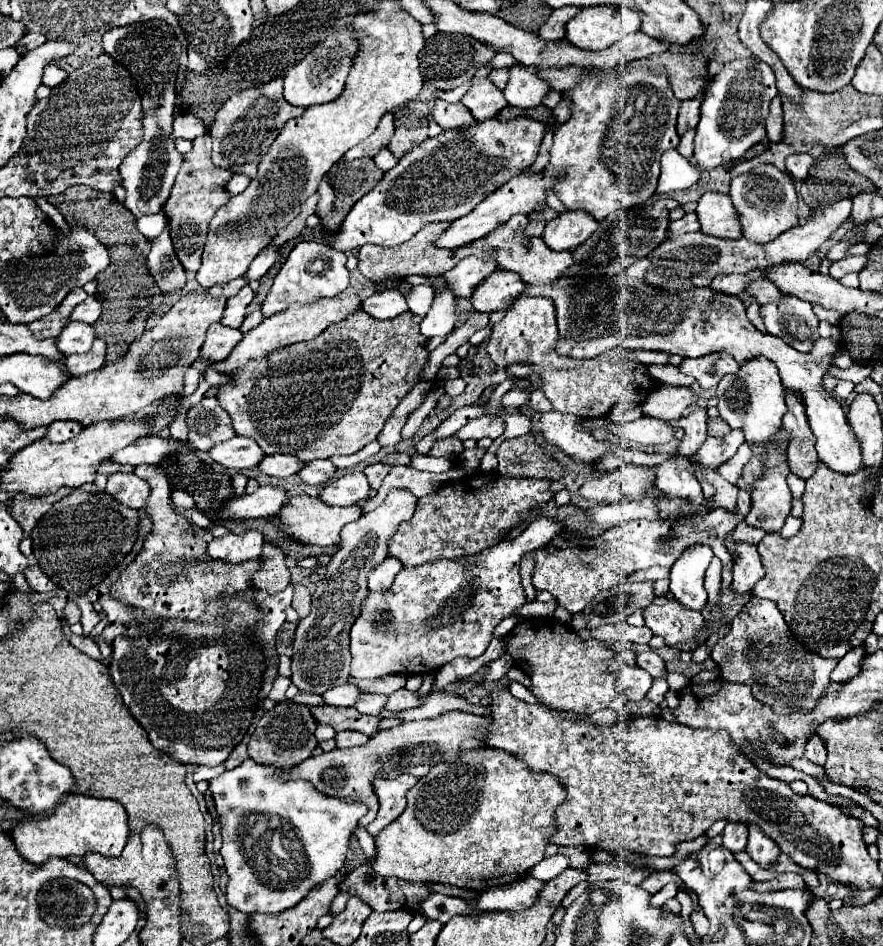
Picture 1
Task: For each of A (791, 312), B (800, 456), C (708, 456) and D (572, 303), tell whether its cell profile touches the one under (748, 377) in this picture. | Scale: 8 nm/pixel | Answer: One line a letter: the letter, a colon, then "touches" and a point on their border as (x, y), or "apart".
A: apart
B: touches (786, 410)
C: touches (740, 431)
D: touches (772, 363)

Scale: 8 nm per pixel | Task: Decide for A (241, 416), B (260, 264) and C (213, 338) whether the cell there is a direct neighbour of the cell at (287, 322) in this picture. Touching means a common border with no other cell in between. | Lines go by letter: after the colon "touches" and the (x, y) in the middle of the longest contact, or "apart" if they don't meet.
A: touches (296, 342)
B: apart
C: touches (231, 351)

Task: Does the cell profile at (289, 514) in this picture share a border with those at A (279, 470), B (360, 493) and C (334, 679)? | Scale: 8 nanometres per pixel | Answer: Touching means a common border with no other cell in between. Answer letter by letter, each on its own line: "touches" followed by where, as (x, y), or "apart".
A: apart
B: touches (334, 505)
C: touches (345, 525)

